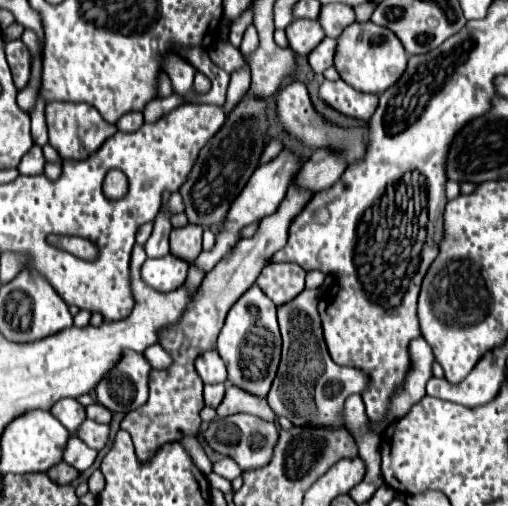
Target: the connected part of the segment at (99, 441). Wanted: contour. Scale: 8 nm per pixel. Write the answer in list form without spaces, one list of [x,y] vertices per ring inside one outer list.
[[[85,420],[79,426],[77,436],[87,446],[91,446],[93,450],[101,450],[107,444],[107,440],[109,440],[109,424],[99,424],[99,422],[93,422],[93,420]]]

